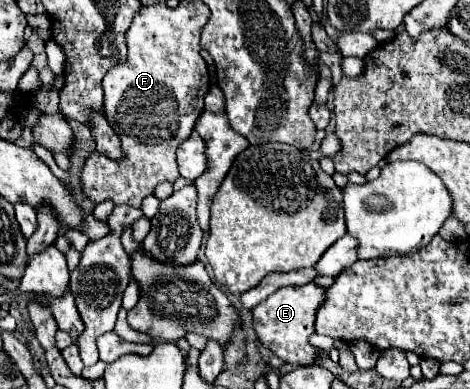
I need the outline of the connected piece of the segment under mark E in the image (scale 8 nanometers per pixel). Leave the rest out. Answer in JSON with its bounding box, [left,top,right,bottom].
[253,283,325,365]

